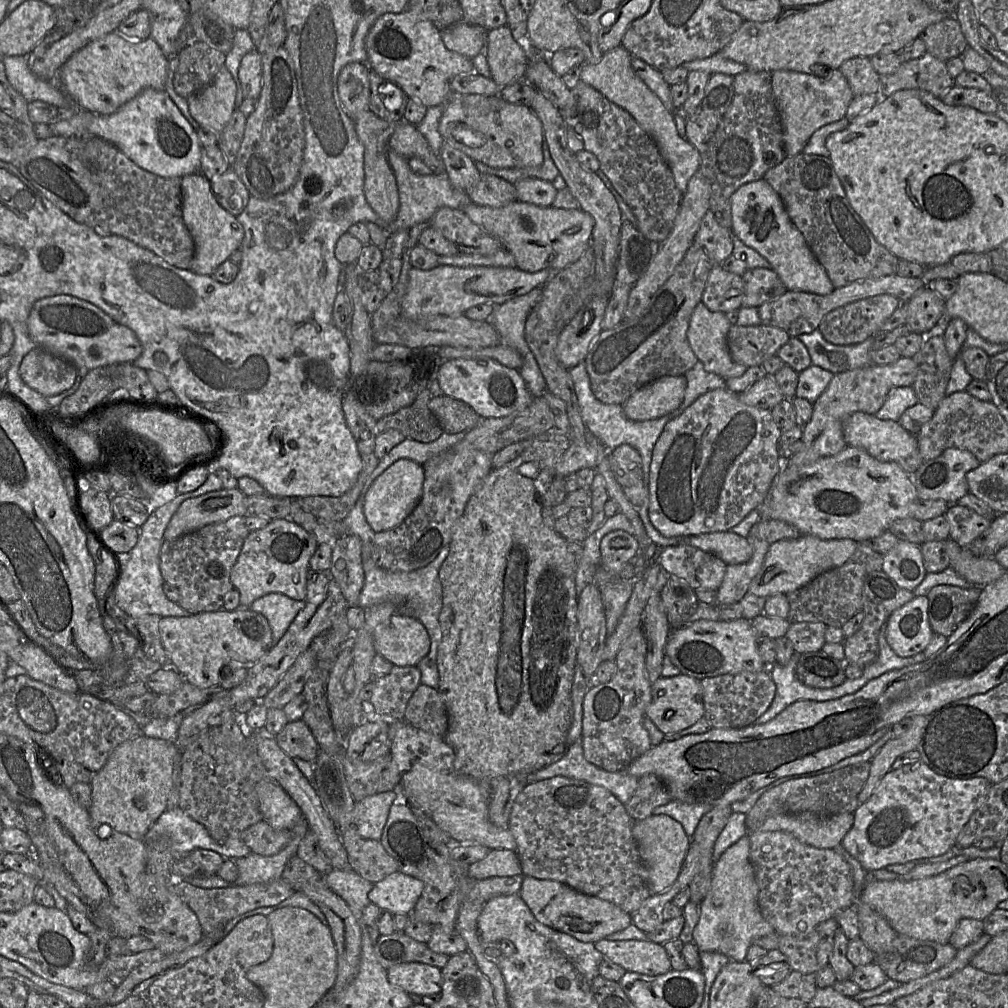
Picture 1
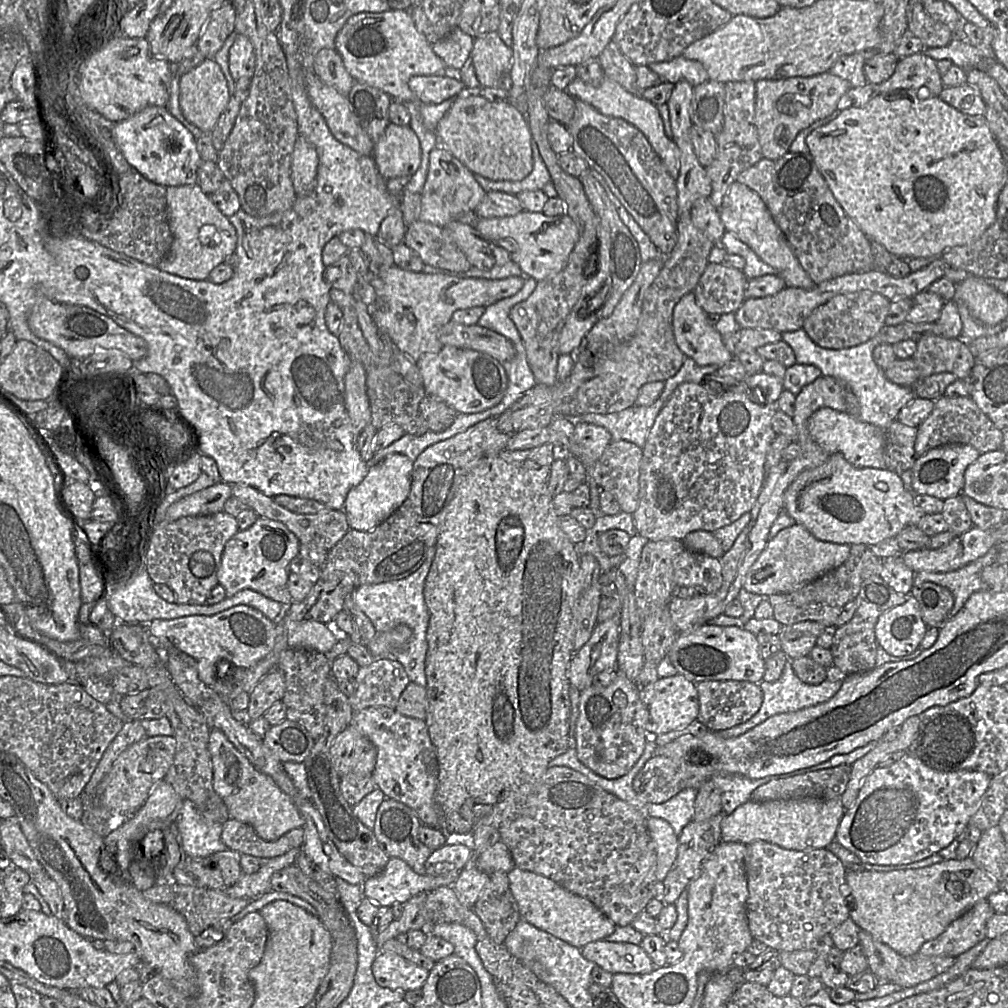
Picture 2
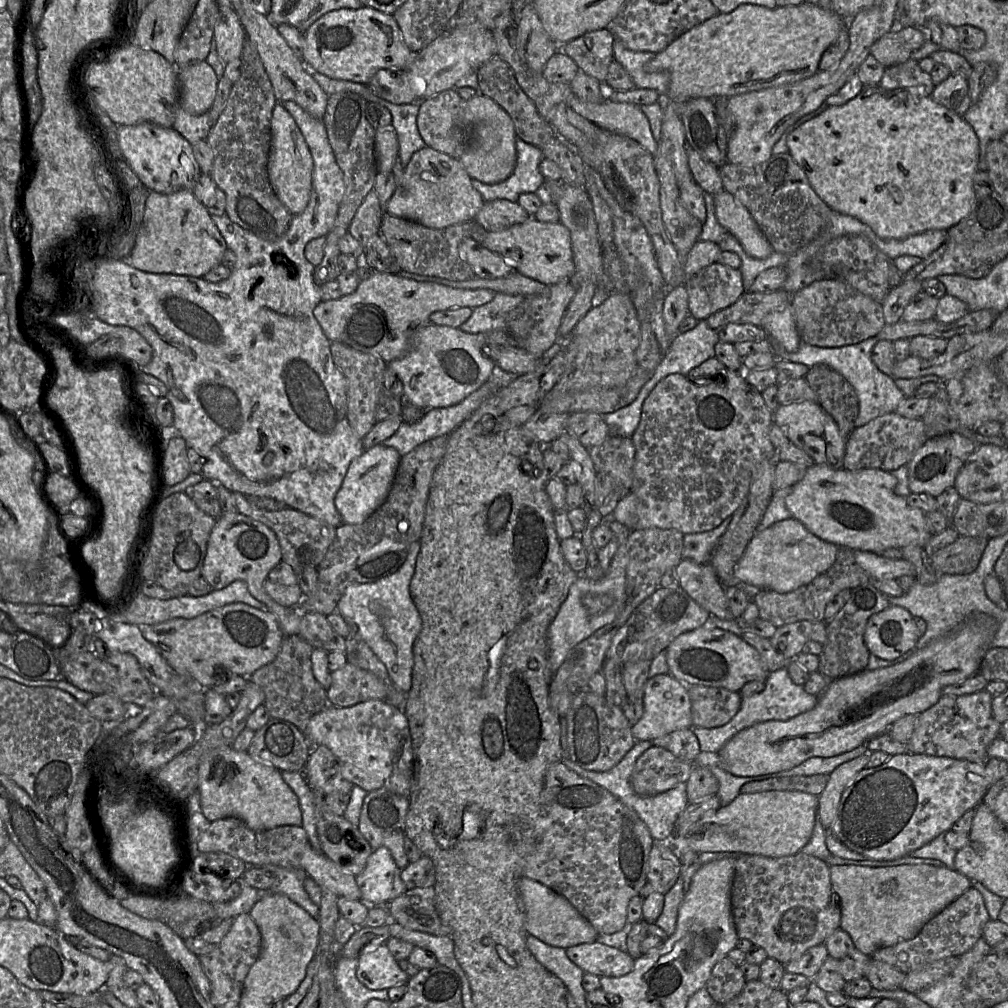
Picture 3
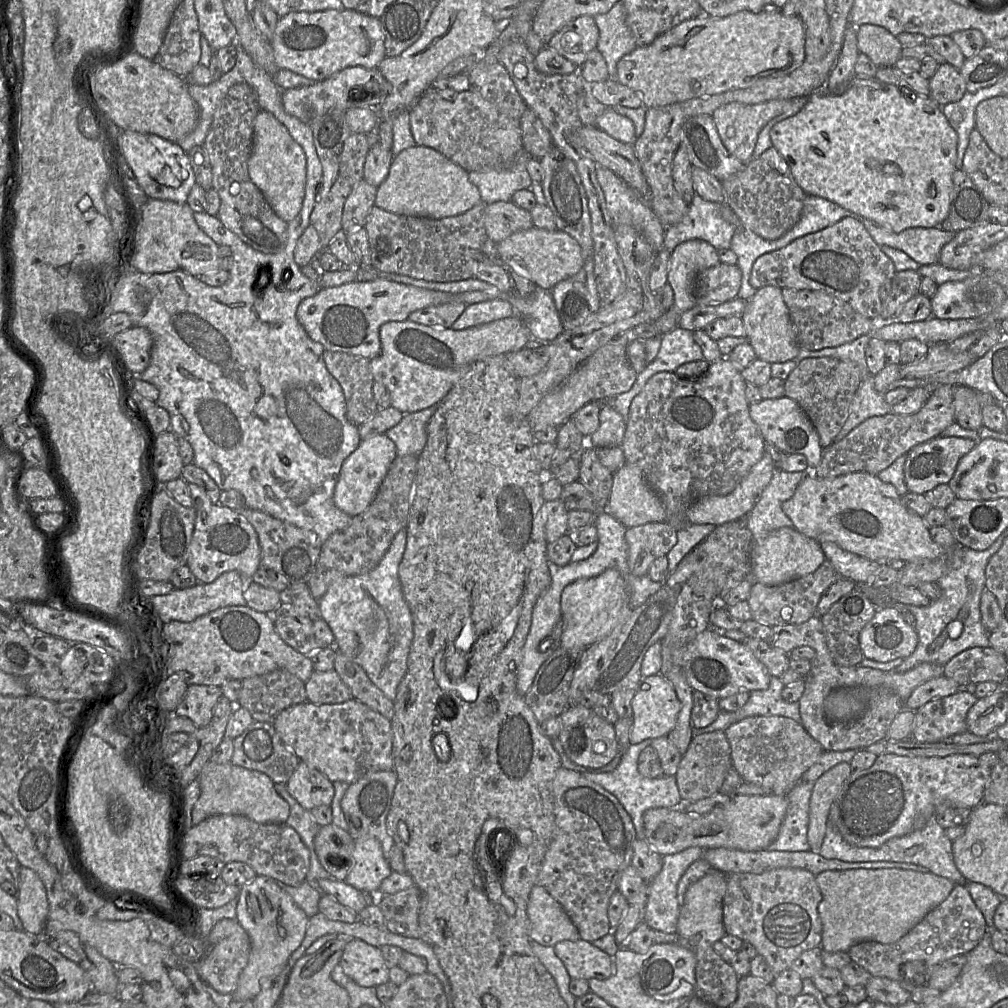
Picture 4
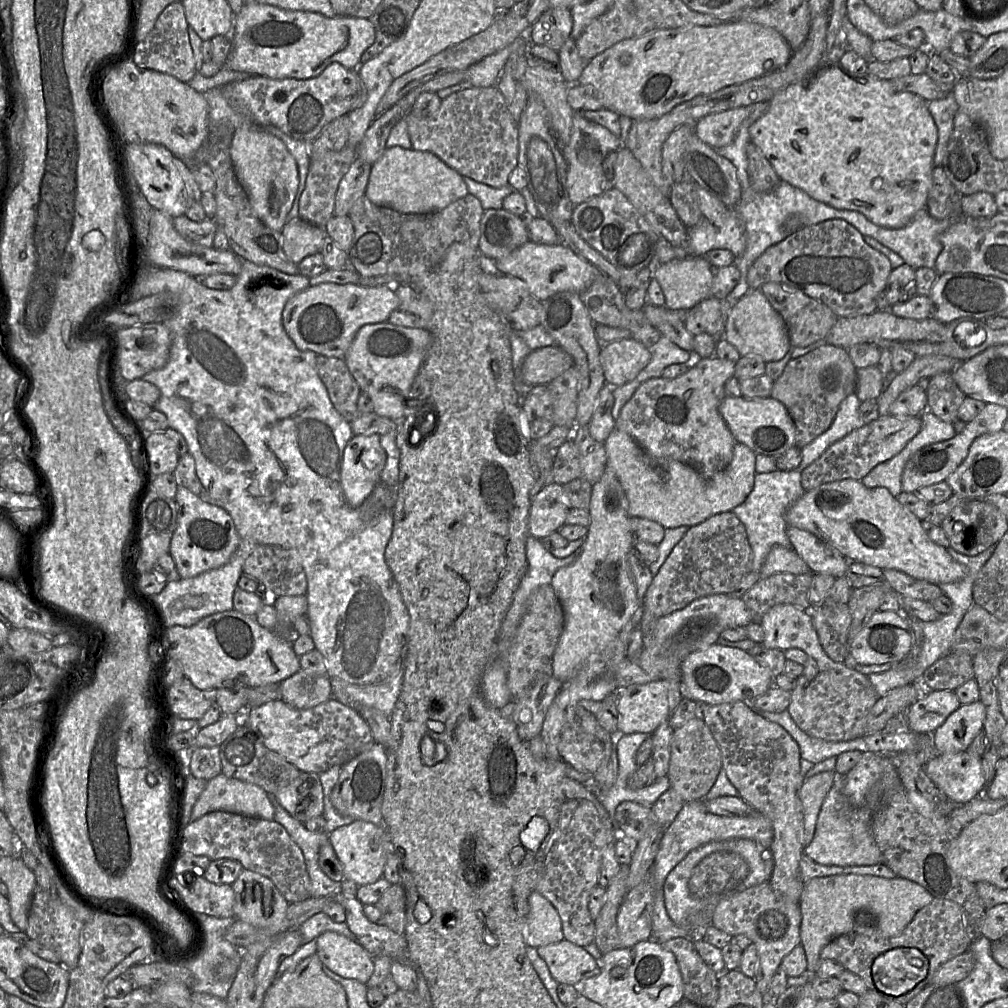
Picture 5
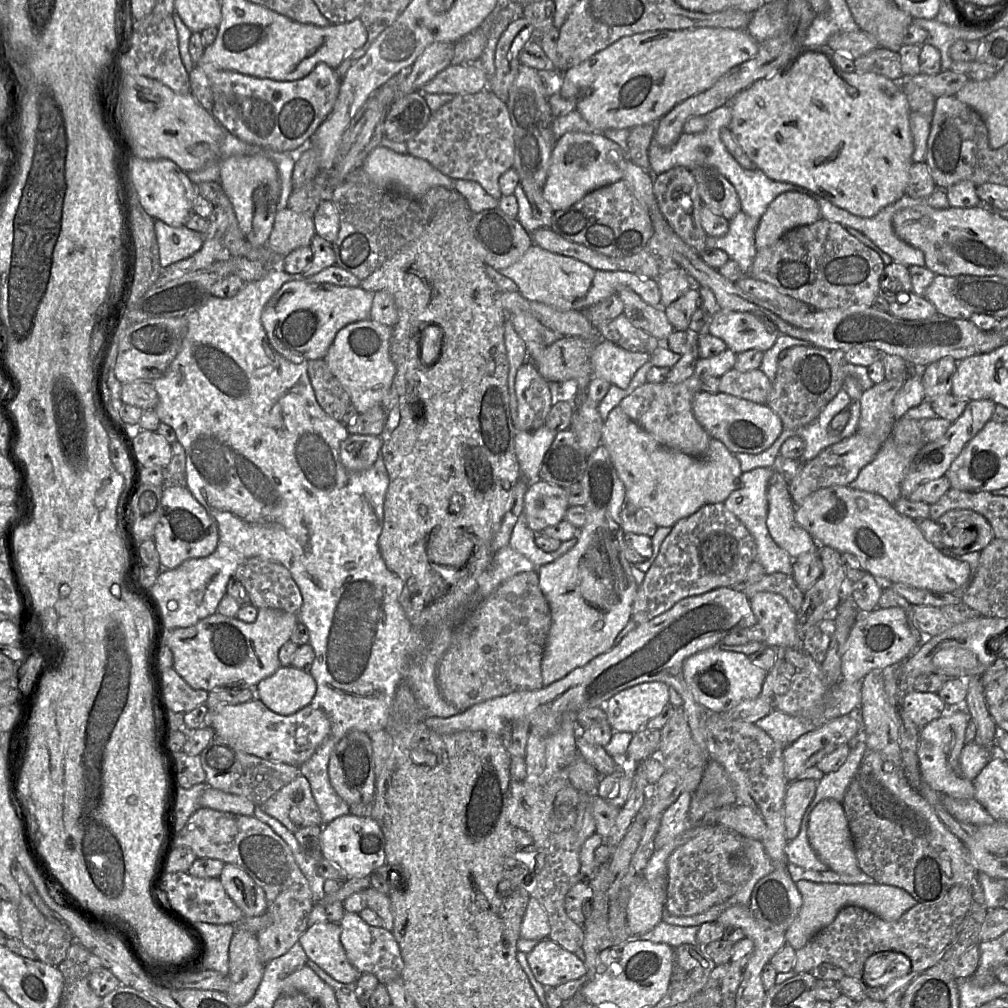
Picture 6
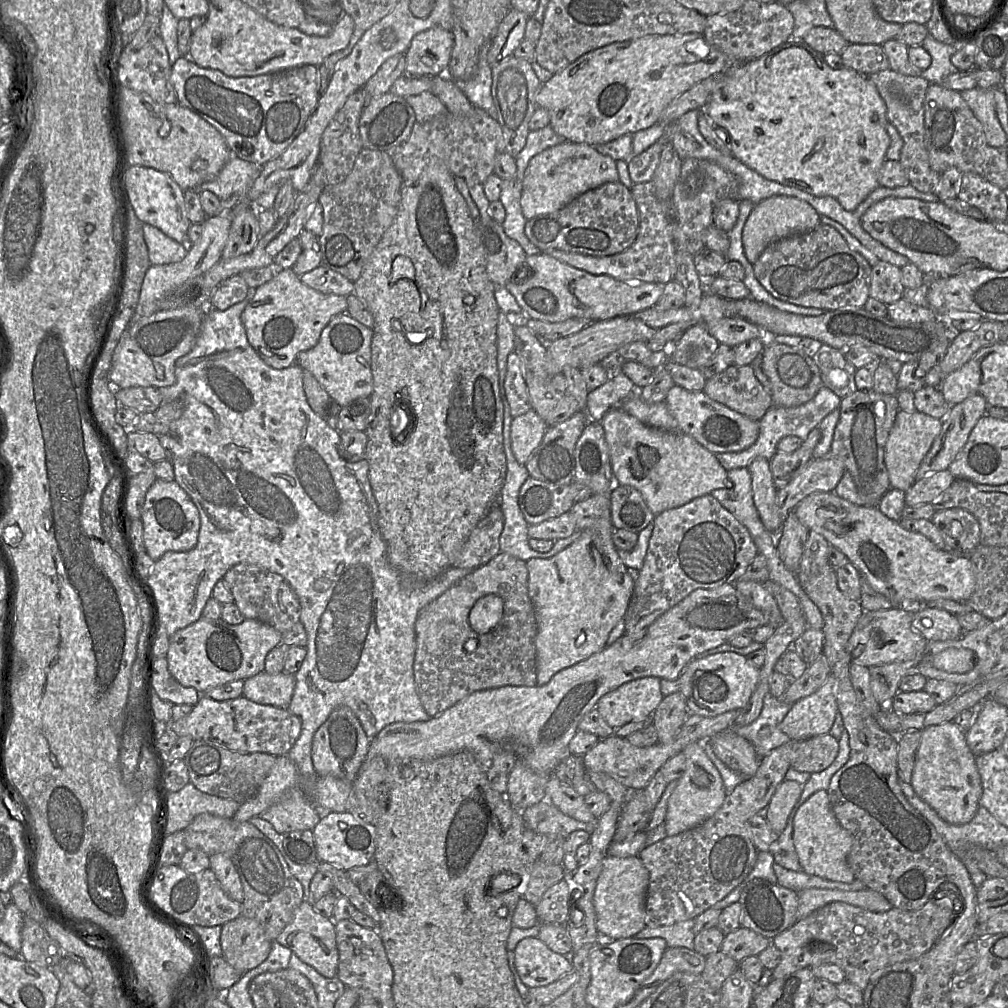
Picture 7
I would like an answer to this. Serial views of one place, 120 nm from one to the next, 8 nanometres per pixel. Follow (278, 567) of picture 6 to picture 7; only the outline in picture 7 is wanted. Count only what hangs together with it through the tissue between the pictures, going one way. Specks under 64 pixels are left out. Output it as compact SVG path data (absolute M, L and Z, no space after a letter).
M239 563L230 568L222 580L230 590L234 604L245 619L253 619L270 625L281 634L285 634L293 625L300 622L298 597L281 575L260 566Z

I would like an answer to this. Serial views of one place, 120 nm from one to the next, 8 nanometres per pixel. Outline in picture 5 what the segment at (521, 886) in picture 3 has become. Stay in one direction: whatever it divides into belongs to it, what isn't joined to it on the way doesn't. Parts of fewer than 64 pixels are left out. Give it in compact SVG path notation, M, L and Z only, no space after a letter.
M535 889L529 896L525 943L539 948L564 940L562 922L556 908Z

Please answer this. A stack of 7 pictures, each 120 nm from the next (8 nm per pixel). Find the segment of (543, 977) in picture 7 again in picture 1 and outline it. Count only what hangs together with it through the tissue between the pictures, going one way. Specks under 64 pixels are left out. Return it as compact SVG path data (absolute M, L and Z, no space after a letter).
M605 938L594 943L594 946L604 959L621 966L627 972L657 976L672 970L662 944L649 940L610 941Z

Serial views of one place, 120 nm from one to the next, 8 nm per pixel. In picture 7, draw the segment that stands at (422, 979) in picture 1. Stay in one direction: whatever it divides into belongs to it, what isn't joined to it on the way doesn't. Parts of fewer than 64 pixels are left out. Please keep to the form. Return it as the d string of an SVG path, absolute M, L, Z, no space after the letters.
M303 900L301 902L296 908L292 920L275 941L289 948L301 961L313 967L322 976L337 977L339 955L335 922L320 914L314 907L314 901Z

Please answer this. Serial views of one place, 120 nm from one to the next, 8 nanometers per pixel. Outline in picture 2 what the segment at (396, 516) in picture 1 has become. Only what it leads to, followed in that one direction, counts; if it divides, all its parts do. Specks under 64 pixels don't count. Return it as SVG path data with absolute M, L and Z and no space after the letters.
M396 453L369 467L363 480L345 498L343 510L350 529L371 531L395 512L409 495L412 470L413 462L405 455Z

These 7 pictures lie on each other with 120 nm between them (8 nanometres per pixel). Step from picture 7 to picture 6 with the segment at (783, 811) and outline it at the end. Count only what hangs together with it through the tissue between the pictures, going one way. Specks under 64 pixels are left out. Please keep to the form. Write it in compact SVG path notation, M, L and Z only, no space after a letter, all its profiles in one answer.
M795 779L790 782L785 795L785 827L788 840L794 839L802 824L802 819L815 797L818 780Z

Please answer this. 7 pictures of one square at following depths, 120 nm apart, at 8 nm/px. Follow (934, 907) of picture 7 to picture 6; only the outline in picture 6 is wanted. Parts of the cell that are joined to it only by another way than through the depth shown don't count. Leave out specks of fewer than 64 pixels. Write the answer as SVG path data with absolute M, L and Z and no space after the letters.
M955 885L938 902L917 903L896 921L886 921L862 907L845 906L831 924L818 932L803 948L796 950L793 972L810 972L822 963L831 963L841 967L846 976L856 979L868 998L884 1001L889 995L886 995L883 987L869 985L864 978L866 960L884 951L906 955L911 961L911 971L899 979L907 979L908 984L941 959L959 932L970 905L968 889L964 885Z

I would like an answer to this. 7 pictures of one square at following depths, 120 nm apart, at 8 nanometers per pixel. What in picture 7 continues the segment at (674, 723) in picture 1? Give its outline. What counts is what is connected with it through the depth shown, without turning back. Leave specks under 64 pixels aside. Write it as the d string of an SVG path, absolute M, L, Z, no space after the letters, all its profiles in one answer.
M644 677L607 693L599 699L595 708L616 730L629 722L652 716L663 698L660 679Z

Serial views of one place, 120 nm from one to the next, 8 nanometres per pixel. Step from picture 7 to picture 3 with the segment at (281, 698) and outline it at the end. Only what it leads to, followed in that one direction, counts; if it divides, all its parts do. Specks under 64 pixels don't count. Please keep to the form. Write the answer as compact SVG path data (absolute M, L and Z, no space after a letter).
M347 663L330 673L331 685L326 689L328 704L349 707L368 700L384 701L390 683L374 673Z

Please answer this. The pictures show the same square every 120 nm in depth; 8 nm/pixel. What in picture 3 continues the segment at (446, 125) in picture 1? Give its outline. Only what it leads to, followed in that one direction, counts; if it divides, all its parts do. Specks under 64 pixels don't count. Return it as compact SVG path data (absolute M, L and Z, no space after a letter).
M477 95L464 100L463 129L470 132L458 160L469 176L485 184L496 184L508 179L517 163L517 136L510 115L491 98Z

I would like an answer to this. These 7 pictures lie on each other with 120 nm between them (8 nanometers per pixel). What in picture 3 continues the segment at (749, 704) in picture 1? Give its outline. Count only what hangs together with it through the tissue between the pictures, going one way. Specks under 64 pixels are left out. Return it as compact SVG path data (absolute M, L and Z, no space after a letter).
M693 685L688 687L692 728L712 729L727 724L739 711L739 692L724 688Z

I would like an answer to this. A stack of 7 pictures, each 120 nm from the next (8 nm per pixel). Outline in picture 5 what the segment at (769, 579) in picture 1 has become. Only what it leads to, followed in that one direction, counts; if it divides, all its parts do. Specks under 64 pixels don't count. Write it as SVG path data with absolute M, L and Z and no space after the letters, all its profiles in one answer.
M774 546L764 562L760 575L761 578L766 578L777 573L800 575L807 572L810 572L808 565L792 547Z

